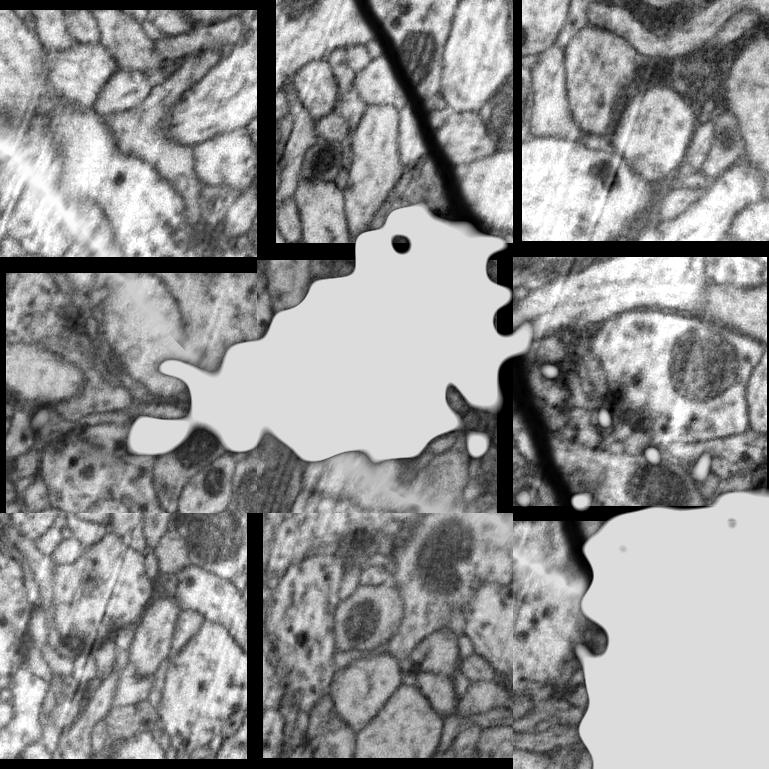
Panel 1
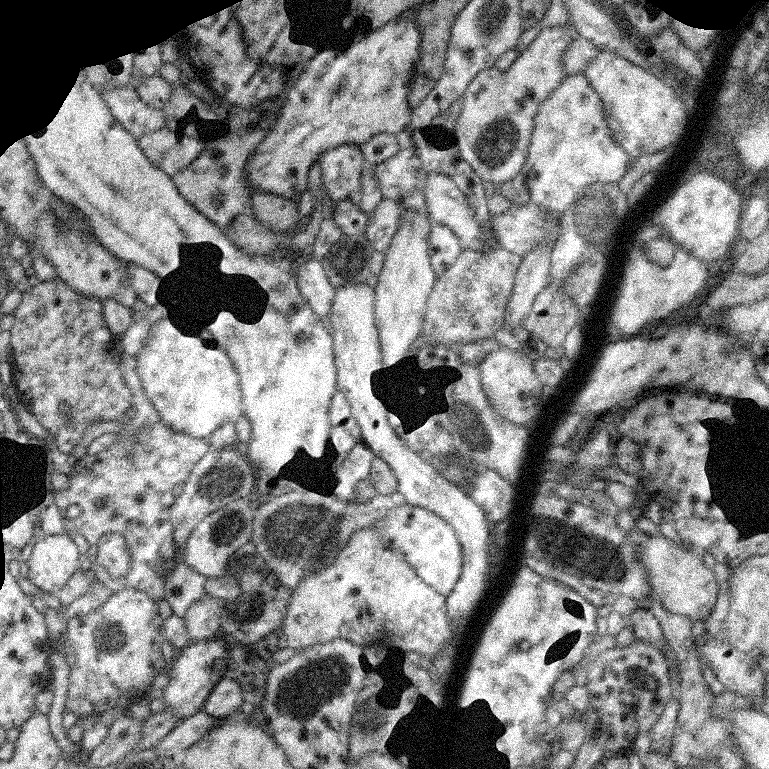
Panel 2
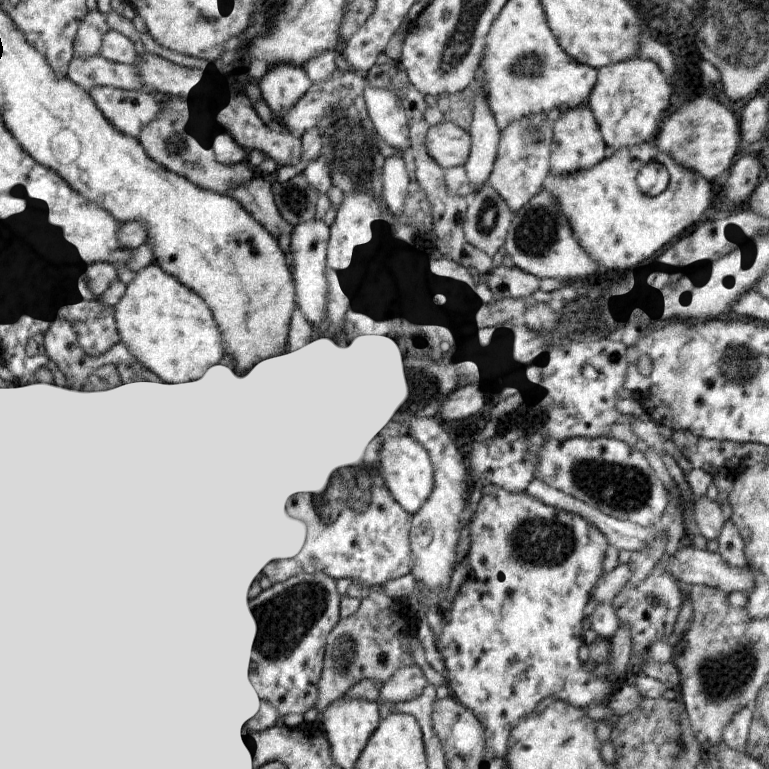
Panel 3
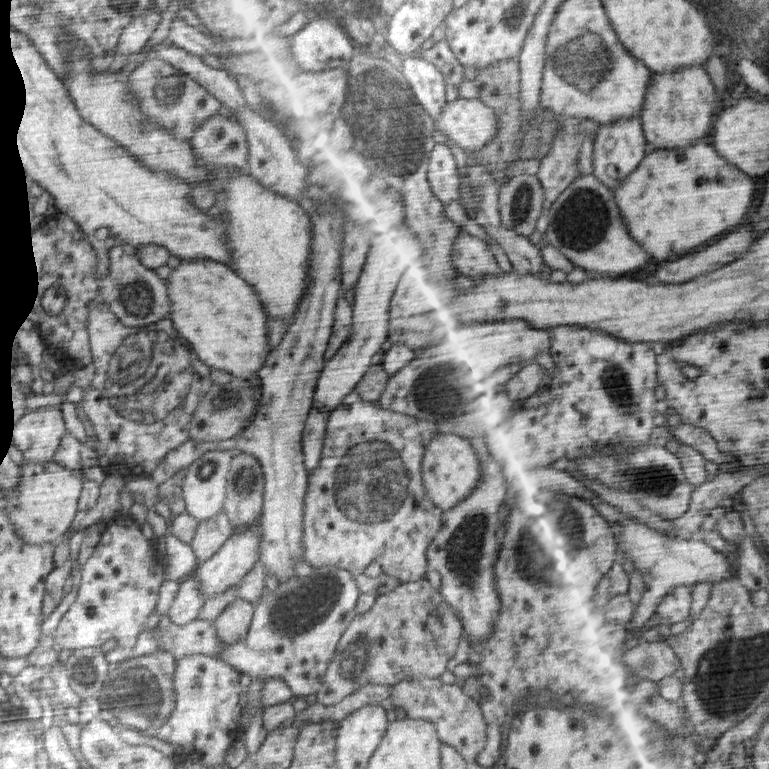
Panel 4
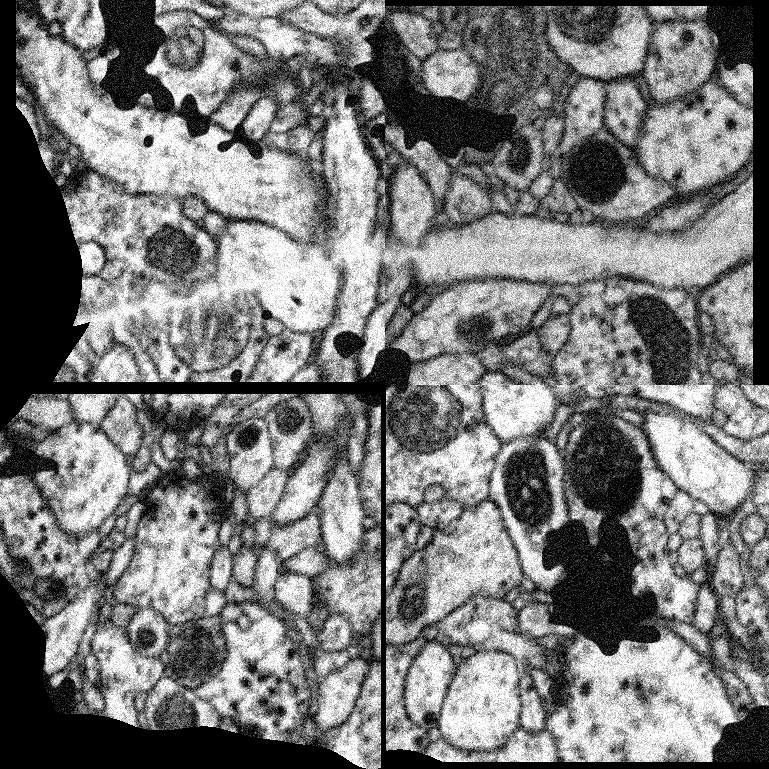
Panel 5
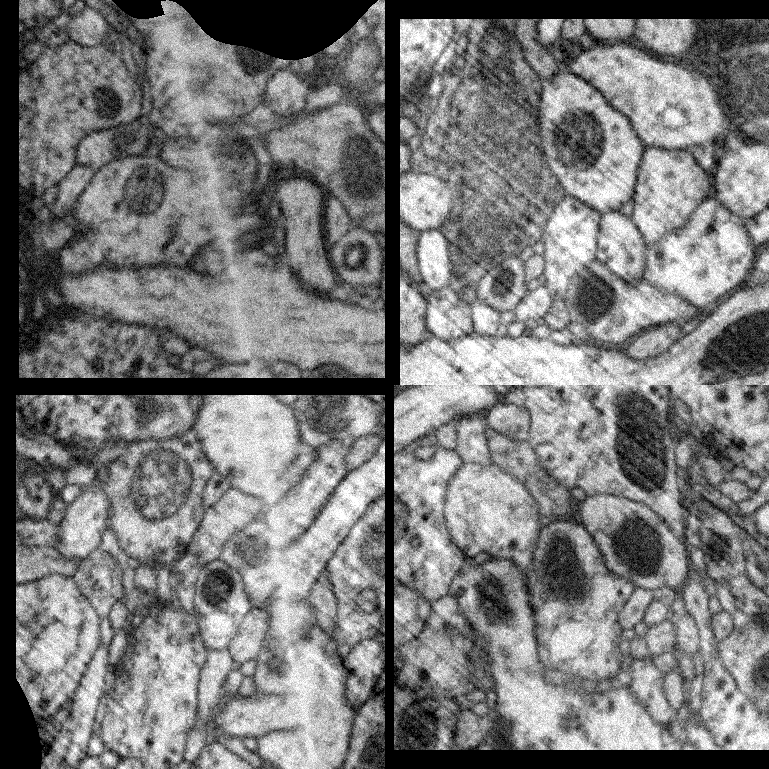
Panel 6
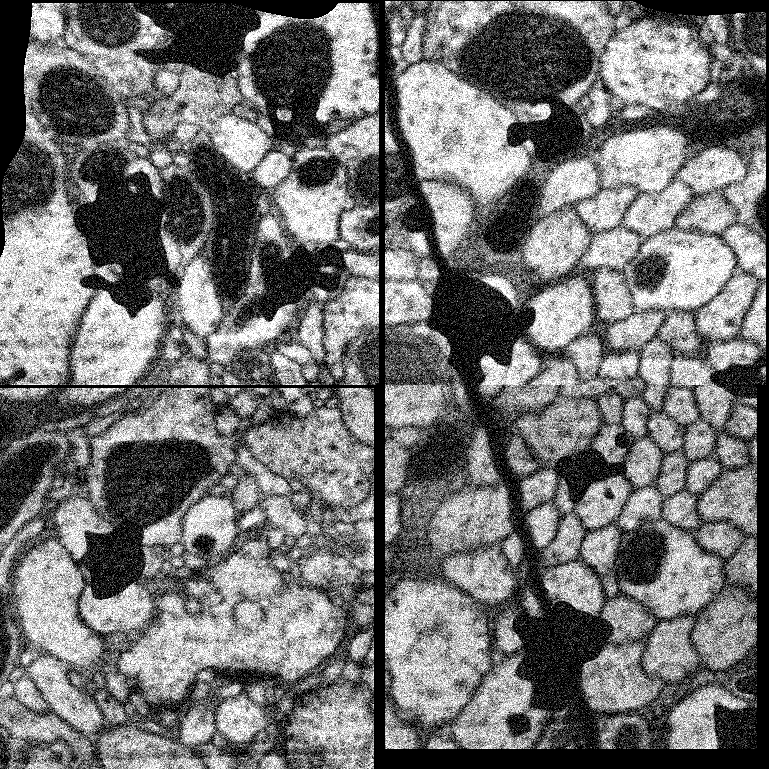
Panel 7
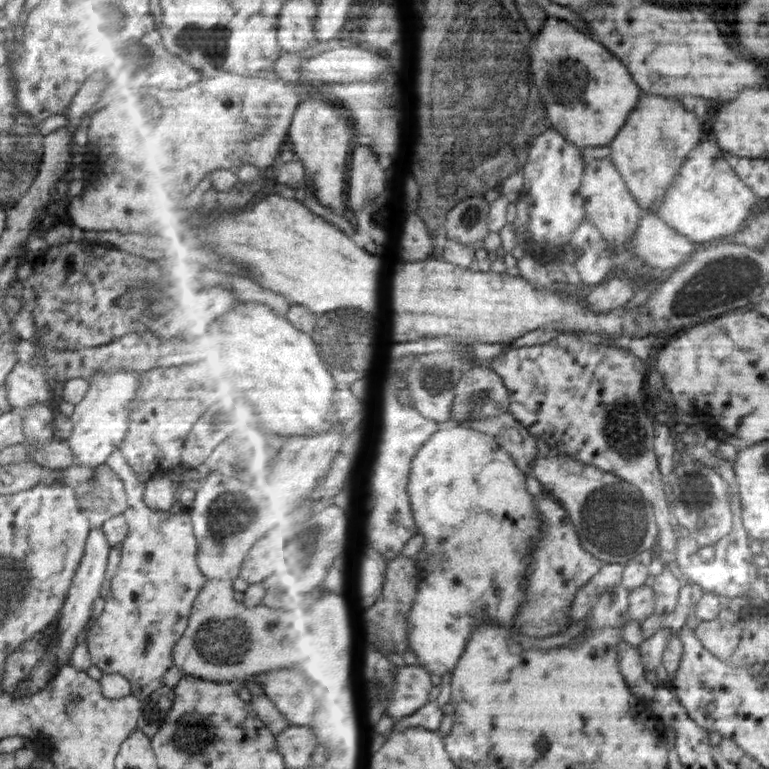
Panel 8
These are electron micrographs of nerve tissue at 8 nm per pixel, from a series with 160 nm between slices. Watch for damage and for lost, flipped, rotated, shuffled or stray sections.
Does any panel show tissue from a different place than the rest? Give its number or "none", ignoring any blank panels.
7

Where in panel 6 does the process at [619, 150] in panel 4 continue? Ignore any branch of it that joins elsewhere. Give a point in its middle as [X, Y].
[621, 249]

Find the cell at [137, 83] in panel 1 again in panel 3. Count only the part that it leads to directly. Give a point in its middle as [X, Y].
[130, 111]

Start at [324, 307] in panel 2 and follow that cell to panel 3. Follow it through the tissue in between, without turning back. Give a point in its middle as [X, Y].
[258, 197]

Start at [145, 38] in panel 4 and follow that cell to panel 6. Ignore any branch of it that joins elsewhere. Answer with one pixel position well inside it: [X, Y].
[77, 183]

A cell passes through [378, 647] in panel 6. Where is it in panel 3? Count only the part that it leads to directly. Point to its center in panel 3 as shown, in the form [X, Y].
[277, 649]

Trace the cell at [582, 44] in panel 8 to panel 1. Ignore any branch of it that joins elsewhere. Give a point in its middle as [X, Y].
[481, 58]

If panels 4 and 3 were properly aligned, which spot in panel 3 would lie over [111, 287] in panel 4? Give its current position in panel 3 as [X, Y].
[79, 312]

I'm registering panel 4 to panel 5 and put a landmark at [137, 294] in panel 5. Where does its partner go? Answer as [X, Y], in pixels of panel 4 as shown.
[108, 334]

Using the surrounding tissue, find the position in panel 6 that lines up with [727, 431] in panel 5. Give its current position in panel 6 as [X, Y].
[676, 526]

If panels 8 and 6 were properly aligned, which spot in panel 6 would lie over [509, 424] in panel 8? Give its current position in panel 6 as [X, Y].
[540, 453]

